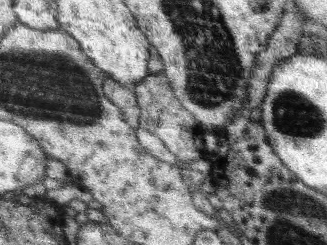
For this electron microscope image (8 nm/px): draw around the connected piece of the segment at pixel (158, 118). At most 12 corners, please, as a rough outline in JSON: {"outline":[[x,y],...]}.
{"outline":[[163,72],[133,86],[140,126],[183,162],[204,157],[203,129]]}

